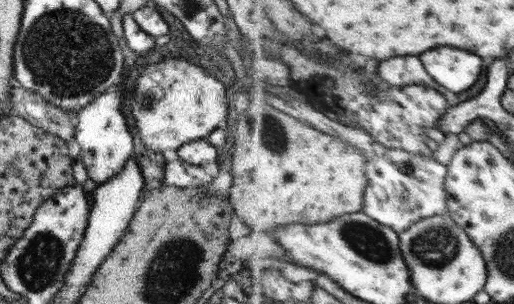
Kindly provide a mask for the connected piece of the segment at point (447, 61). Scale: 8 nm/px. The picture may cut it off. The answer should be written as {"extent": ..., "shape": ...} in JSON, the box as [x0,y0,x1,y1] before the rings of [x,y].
{"extent":[421,48,485,92],"shape":[[[437,48],[421,56],[427,72],[451,92],[465,92],[481,78],[485,60],[483,57],[457,50],[457,48]]]}

